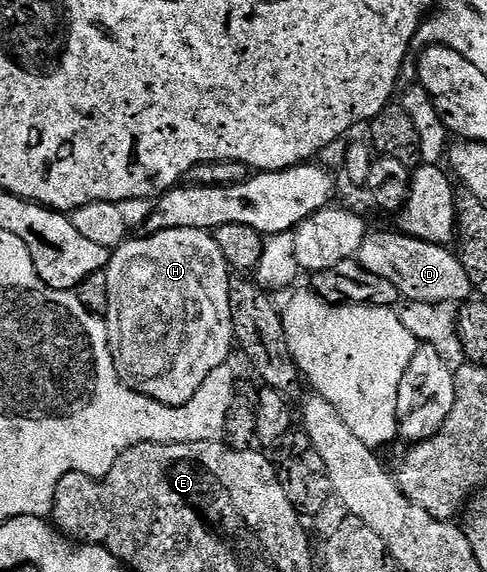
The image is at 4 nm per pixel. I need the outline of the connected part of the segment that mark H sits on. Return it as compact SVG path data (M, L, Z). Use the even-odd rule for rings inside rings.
M169 229L168 231L158 231L156 235L144 234L142 238L128 238L127 242L121 244L120 247L114 248L111 260L107 262L105 268L109 281L109 305L105 312L109 349L113 353L113 365L121 377L121 381L130 391L136 391L138 395L164 403L166 407L180 407L193 401L193 397L199 392L201 385L205 385L205 381L209 377L209 373L213 373L213 369L217 369L232 358L230 356L231 347L233 351L236 346L235 330L229 309L229 285L233 272L227 266L225 257L221 257L221 249L217 249L217 241L212 232L197 229Z

